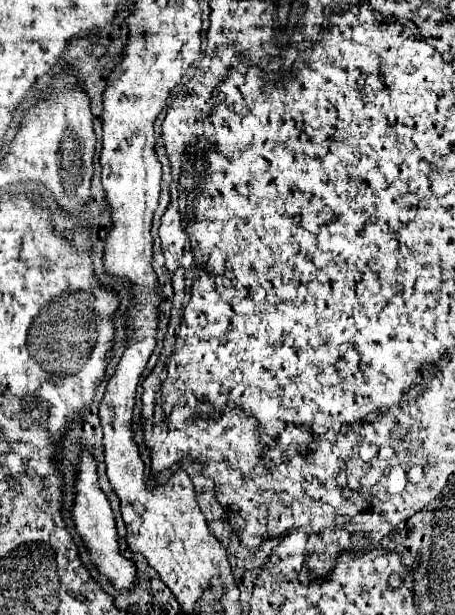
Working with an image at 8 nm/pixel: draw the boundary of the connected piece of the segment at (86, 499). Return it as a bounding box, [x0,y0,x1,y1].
[73,453,137,591]

